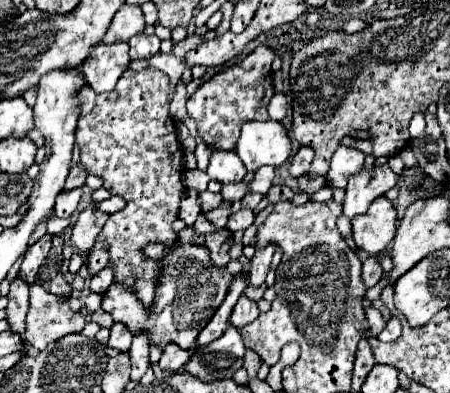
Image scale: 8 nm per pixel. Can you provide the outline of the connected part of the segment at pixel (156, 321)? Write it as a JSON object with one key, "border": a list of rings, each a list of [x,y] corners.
{"border":[[[148,244],[144,256],[160,260],[160,276],[156,280],[156,292],[152,306],[144,306],[132,288],[124,284],[112,284],[106,294],[102,294],[102,310],[106,310],[114,322],[122,322],[130,328],[132,334],[148,334],[150,344],[164,348],[166,344],[178,344],[180,348],[192,352],[200,330],[210,322],[226,292],[230,288],[230,274],[226,268],[214,268],[210,264],[210,252],[204,244],[174,244],[166,248],[162,244]]]}

